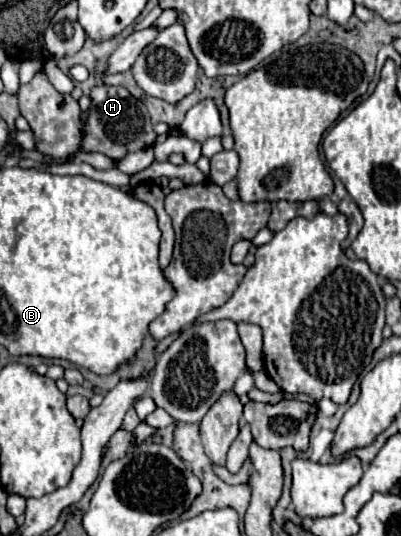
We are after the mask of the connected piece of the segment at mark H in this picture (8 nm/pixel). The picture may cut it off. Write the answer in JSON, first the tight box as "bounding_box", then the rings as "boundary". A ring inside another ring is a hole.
{"bounding_box":[81,85,155,161],"boundary":[[[99,85],[91,93],[91,107],[87,113],[87,119],[83,123],[83,139],[81,139],[81,151],[83,153],[93,153],[99,151],[113,161],[119,161],[131,151],[139,151],[145,145],[153,145],[155,141],[155,131],[149,119],[149,113],[145,105],[135,99],[125,87],[113,87],[113,85]]]}

